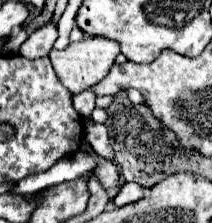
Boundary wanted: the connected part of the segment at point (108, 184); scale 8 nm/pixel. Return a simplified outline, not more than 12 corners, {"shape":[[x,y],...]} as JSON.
{"shape":[[100,158],[94,174],[104,188],[114,194],[118,168],[112,162]]}

